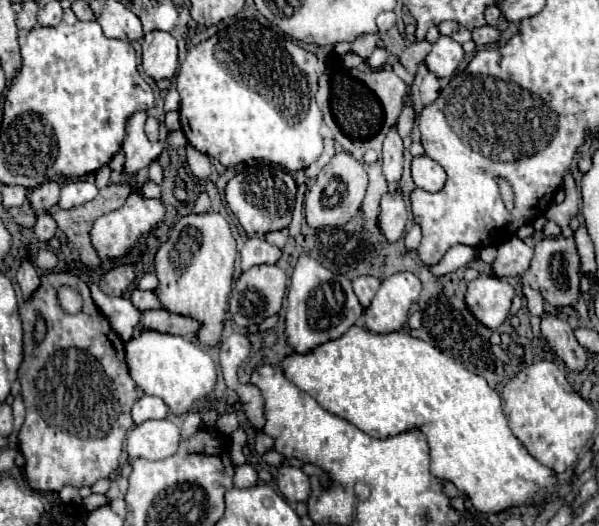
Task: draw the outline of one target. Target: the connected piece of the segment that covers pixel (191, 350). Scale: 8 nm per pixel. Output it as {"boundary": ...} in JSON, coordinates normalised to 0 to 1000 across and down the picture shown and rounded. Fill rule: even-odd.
{"boundary":[[[240,627],[234,643],[210,650],[210,688],[220,722],[240,749],[270,757],[294,791],[307,791],[321,779],[324,764],[351,753],[361,738],[361,696],[354,681],[334,654],[321,654],[304,639]]]}

